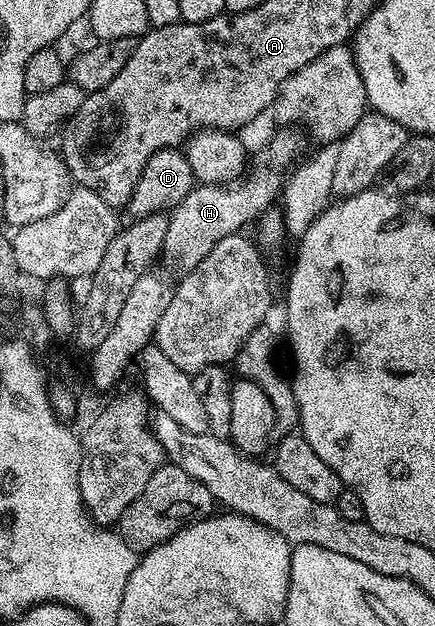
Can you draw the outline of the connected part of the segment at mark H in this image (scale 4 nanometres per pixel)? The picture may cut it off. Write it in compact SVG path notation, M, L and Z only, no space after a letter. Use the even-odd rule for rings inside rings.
M285 126L277 131L281 132L275 133L254 156L252 153L240 180L233 180L230 184L198 183L191 194L187 194L187 198L183 198L183 202L179 202L168 213L163 260L171 267L178 268L178 273L192 272L199 262L203 262L203 258L207 258L207 254L211 254L211 250L215 250L219 242L223 242L223 238L238 235L244 229L241 228L244 224L252 225L280 197L289 173L302 159L301 151L307 142L292 127Z

